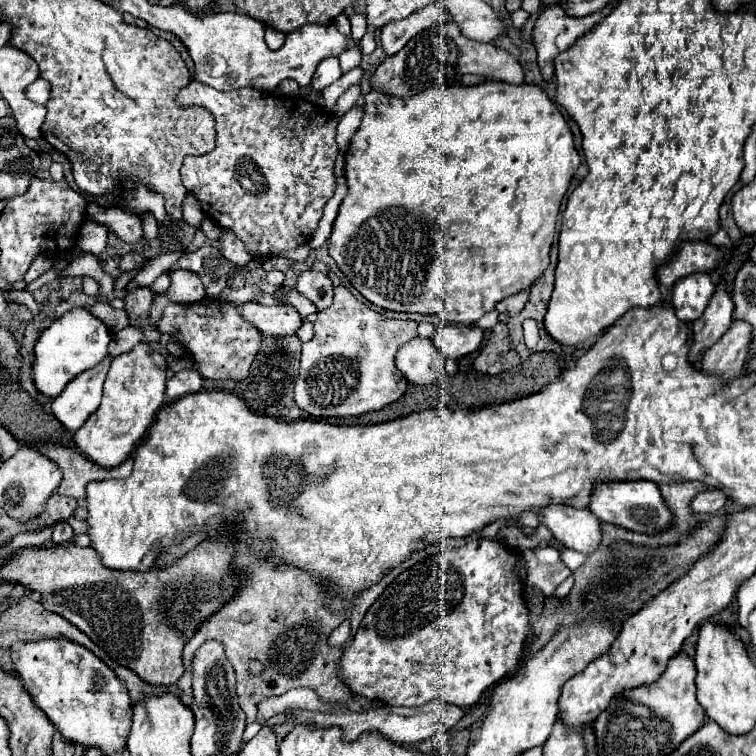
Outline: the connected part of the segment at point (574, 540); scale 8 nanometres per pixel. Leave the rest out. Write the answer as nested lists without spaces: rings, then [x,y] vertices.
[[[549,504],[539,510],[539,518],[541,518],[541,524],[545,524],[563,546],[577,550],[581,554],[591,554],[601,542],[601,522],[587,508],[579,510],[567,504]]]

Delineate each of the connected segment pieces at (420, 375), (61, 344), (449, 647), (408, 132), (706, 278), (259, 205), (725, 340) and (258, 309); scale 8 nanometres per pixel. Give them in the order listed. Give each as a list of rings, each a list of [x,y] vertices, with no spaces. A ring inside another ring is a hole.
[[[413,338],[405,342],[397,356],[397,368],[413,384],[431,384],[443,376],[447,356],[433,346],[431,338]]]
[[[71,308],[61,318],[57,318],[47,330],[43,330],[35,344],[33,378],[37,390],[47,398],[59,396],[61,390],[77,374],[95,368],[107,356],[109,342],[111,342],[111,330],[103,320],[93,316],[87,308]]]
[[[479,538],[413,564],[367,610],[353,642],[343,650],[341,678],[353,692],[389,706],[422,706],[441,698],[465,710],[473,708],[487,690],[517,670],[529,646],[531,624],[523,598],[523,580],[517,572],[519,560],[519,554],[509,552],[497,540]]]
[[[481,82],[477,86],[451,86],[451,88],[427,88],[415,96],[399,98],[389,96],[383,90],[373,88],[365,94],[365,116],[351,138],[345,178],[349,184],[349,194],[345,196],[339,216],[333,224],[329,236],[329,256],[337,262],[339,270],[351,280],[353,288],[365,296],[371,304],[397,310],[397,312],[419,312],[419,314],[439,314],[443,320],[453,324],[473,324],[483,314],[491,312],[497,302],[507,296],[529,288],[547,268],[549,250],[555,236],[555,220],[561,200],[571,184],[575,170],[581,164],[579,152],[569,130],[569,122],[563,118],[553,100],[543,88],[535,84],[507,84],[507,82]]]
[[[697,272],[685,276],[673,286],[673,296],[671,296],[677,316],[683,322],[695,322],[705,312],[713,292],[715,284],[709,272]]]
[[[191,82],[181,88],[175,102],[181,108],[207,108],[217,124],[217,148],[203,156],[187,156],[181,168],[183,184],[199,198],[203,212],[219,226],[231,228],[241,242],[245,242],[245,248],[253,258],[281,256],[283,252],[305,244],[315,232],[323,206],[335,188],[333,170],[337,160],[337,118],[301,96],[263,94],[255,88],[221,92],[201,82]]]
[[[733,320],[725,336],[705,352],[701,368],[723,378],[739,376],[747,362],[747,348],[751,348],[751,332],[751,324]]]
[[[245,302],[239,310],[247,322],[255,324],[259,330],[271,336],[295,334],[301,326],[301,316],[291,304],[261,306],[257,302]]]

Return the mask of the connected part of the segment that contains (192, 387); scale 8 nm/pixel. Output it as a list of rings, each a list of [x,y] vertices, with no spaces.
[[[185,368],[185,370],[179,370],[175,372],[169,380],[167,380],[167,398],[169,400],[177,400],[181,396],[187,396],[187,394],[193,394],[193,392],[199,392],[203,388],[203,382],[201,382],[201,376],[191,370],[191,368]]]

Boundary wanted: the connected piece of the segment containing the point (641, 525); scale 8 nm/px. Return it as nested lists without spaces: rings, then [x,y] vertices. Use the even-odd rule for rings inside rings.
[[[599,480],[591,492],[589,510],[595,516],[599,516],[601,522],[609,522],[645,534],[655,534],[659,530],[665,530],[673,520],[671,512],[667,510],[661,498],[657,484],[647,480],[609,480],[609,482]]]

